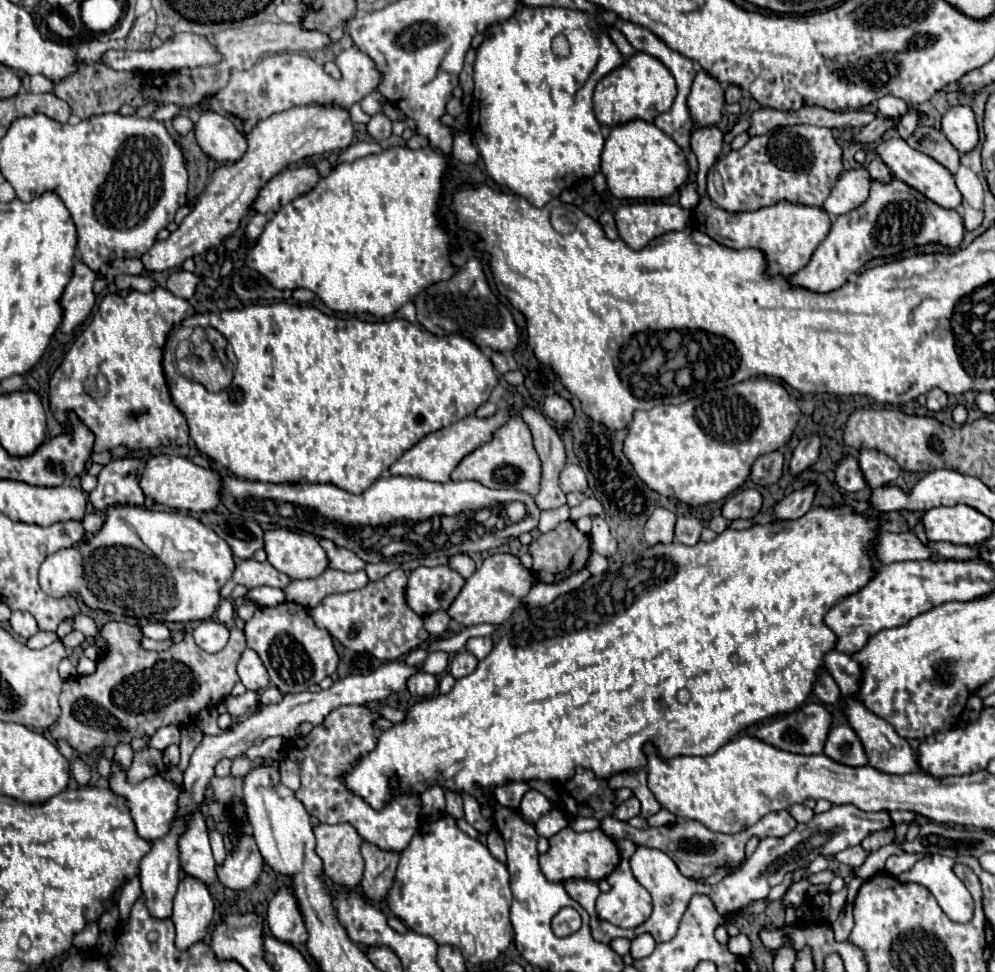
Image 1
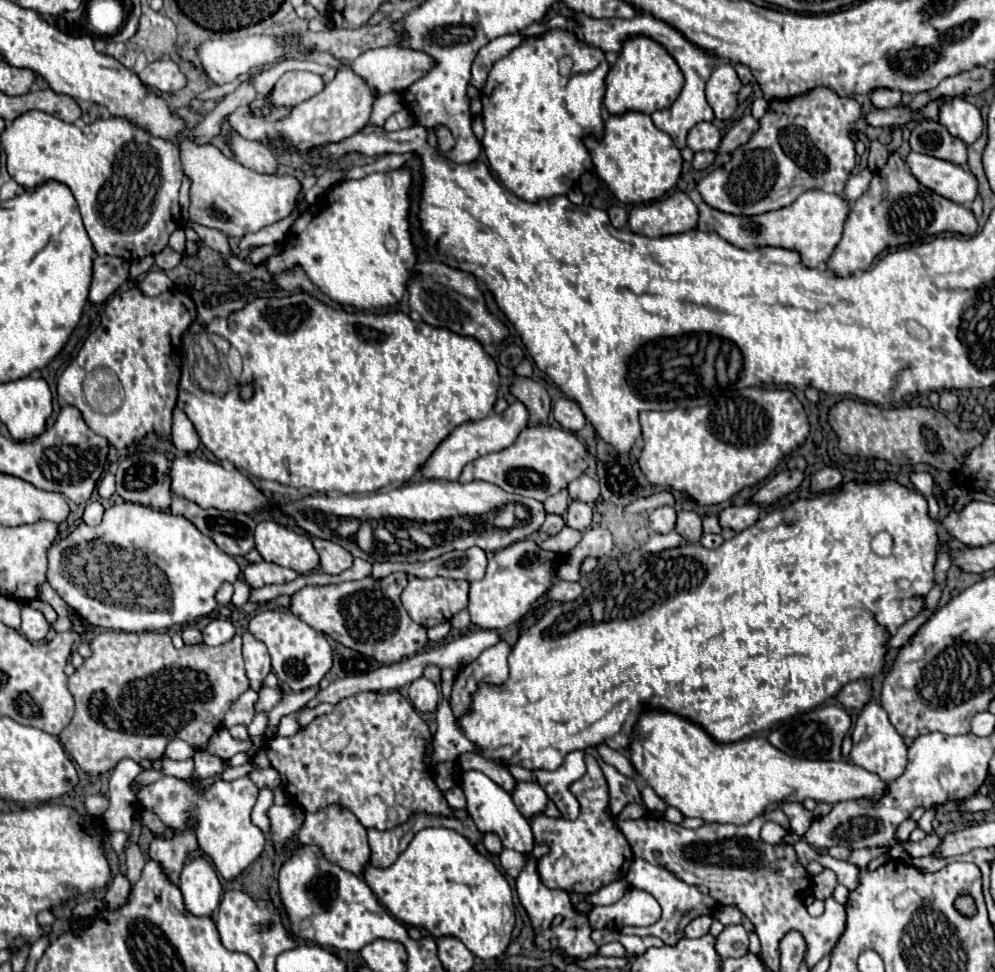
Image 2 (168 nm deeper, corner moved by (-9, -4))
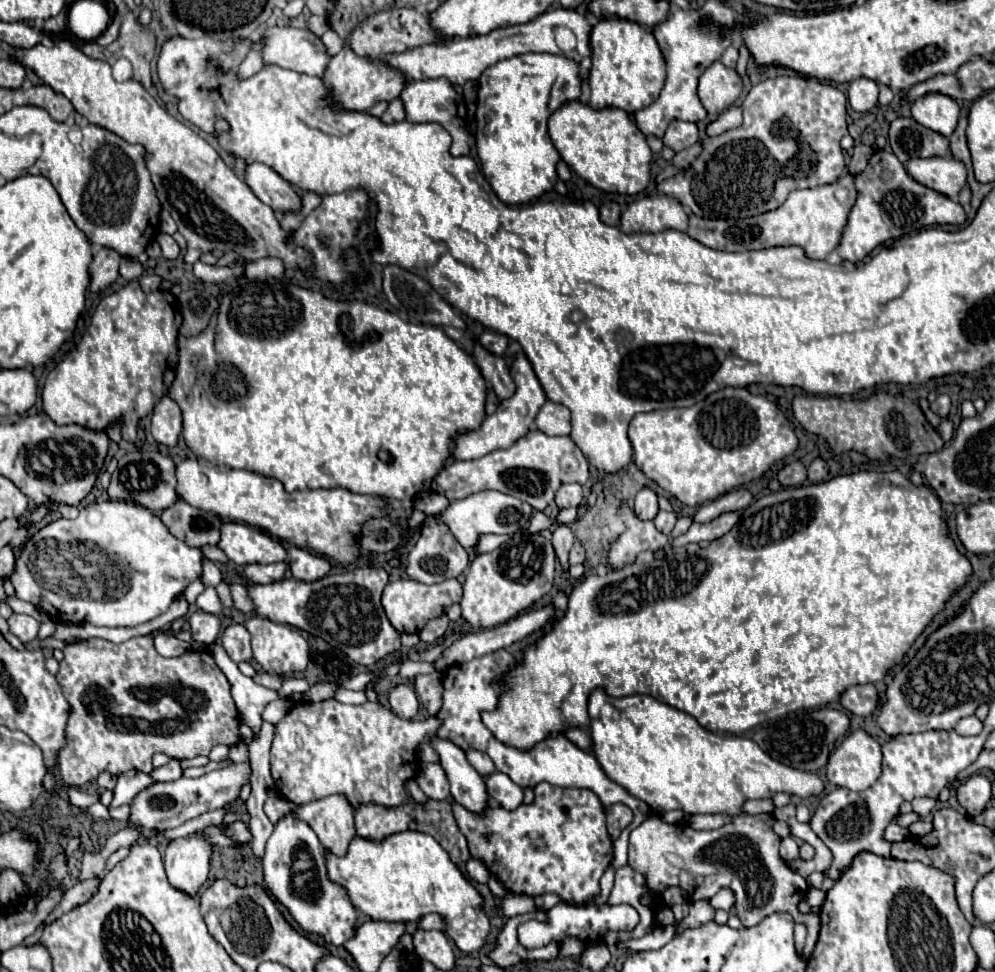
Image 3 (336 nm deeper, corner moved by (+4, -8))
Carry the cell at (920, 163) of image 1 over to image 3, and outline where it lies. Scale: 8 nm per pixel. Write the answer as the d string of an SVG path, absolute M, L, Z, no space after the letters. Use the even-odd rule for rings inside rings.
M937 156L935 158L911 158L905 164L905 170L909 172L909 176L915 182L919 182L951 200L955 200L959 196L961 188L967 182L965 166L953 158L951 160L937 158Z

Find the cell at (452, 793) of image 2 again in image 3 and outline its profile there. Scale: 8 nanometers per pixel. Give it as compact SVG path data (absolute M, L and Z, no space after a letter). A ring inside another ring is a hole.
M423 764L419 770L419 776L415 778L419 788L427 794L431 800L449 800L449 782L439 764Z

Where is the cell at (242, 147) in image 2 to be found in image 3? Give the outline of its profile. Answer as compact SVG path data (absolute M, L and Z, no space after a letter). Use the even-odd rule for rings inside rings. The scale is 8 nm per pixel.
M259 162L247 164L245 182L259 196L259 200L263 200L265 204L271 204L271 208L275 210L295 212L301 208L301 200L291 190L289 182L283 180L275 170L271 170L265 164L259 164Z

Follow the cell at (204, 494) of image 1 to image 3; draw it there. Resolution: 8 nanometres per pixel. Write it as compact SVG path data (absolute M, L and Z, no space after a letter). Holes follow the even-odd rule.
M183 460L177 464L177 496L191 506L215 512L221 518L243 522L259 530L269 532L279 540L287 540L299 548L319 552L321 556L333 558L337 562L353 562L359 556L359 546L355 544L355 532L359 524L371 516L381 516L383 500L377 496L361 496L347 492L343 488L335 490L303 490L287 494L283 484L273 478L265 478L247 470L215 468L203 460Z

